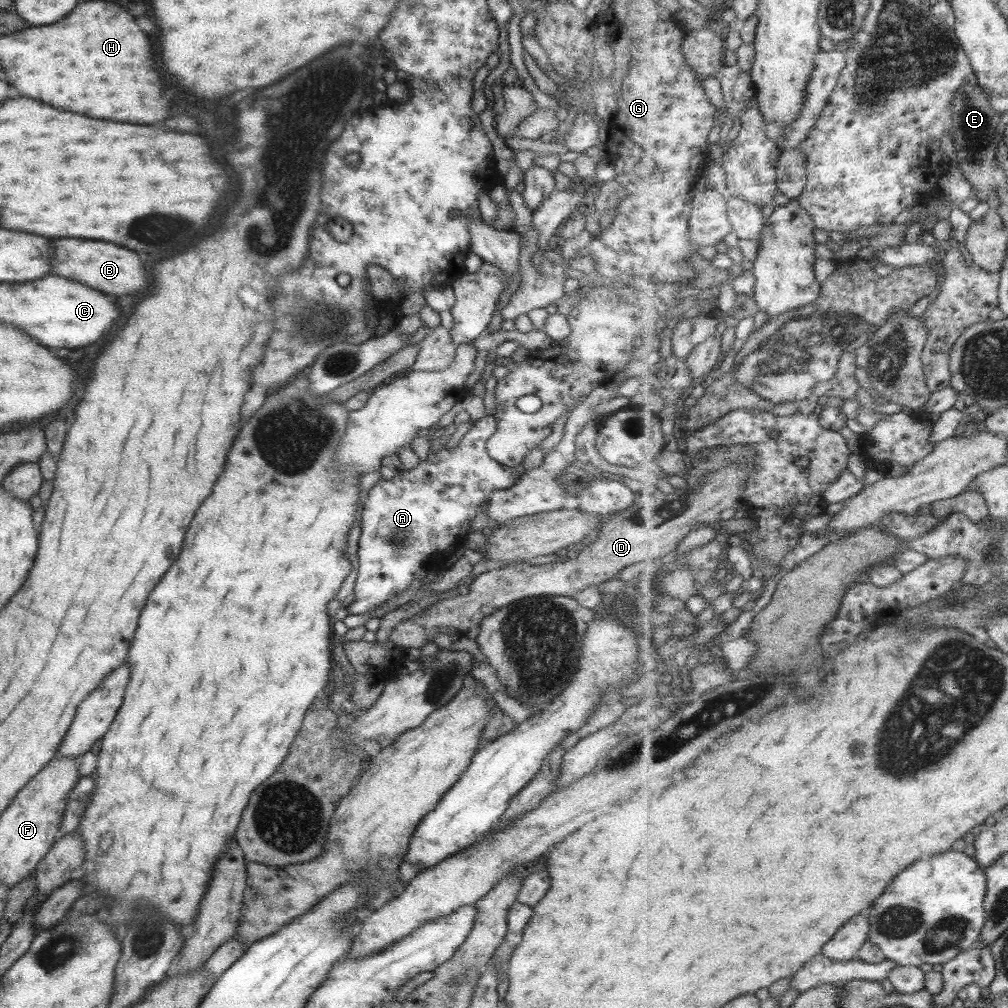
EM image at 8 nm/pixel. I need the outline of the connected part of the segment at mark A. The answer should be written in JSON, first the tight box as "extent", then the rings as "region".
{"extent":[347,415,519,614],"region":[[[487,415],[472,422],[461,429],[457,437],[457,444],[449,450],[437,450],[435,454],[428,454],[426,460],[421,460],[415,468],[401,471],[390,480],[379,479],[369,486],[367,496],[363,500],[360,534],[357,542],[357,574],[353,587],[353,601],[347,607],[348,614],[365,614],[383,602],[391,600],[393,596],[401,594],[411,586],[411,582],[423,570],[441,570],[446,552],[450,544],[458,544],[464,540],[473,517],[478,513],[477,506],[486,502],[494,490],[509,488],[519,476],[511,470],[492,460],[487,455],[486,440],[495,432],[496,421],[493,415]]]}

